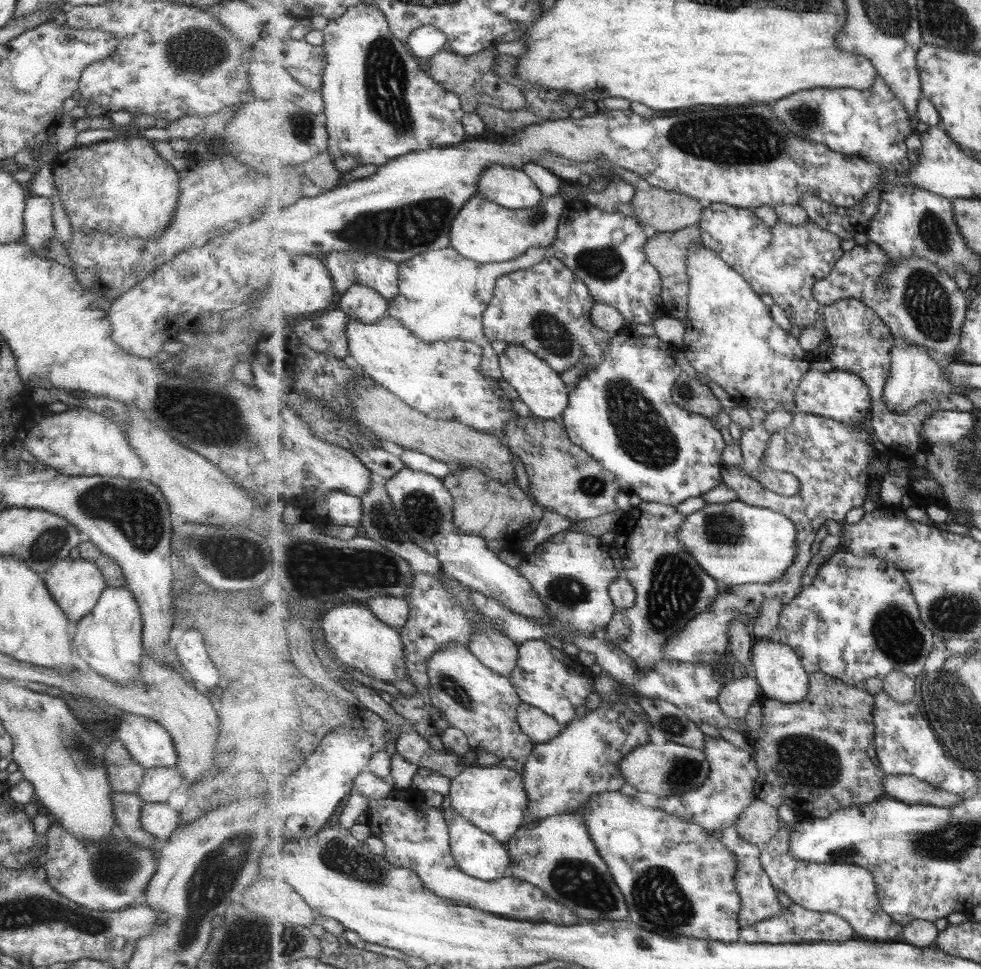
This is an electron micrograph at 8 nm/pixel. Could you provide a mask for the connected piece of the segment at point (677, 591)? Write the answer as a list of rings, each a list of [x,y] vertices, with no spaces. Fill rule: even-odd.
[[[642,501],[625,513],[615,530],[613,548],[618,551],[623,561],[626,577],[635,587],[636,603],[627,610],[616,611],[606,628],[606,637],[609,642],[616,644],[625,654],[628,654],[641,670],[649,670],[658,662],[665,660],[664,646],[668,638],[679,634],[688,622],[705,612],[724,589],[716,578],[707,574],[707,571],[690,552],[686,551],[684,544],[678,539],[678,530],[685,519],[686,515],[681,514],[674,506]]]

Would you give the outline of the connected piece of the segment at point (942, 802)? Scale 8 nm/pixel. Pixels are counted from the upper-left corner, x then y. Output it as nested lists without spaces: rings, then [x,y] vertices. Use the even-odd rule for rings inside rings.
[[[888,774],[884,778],[883,790],[885,796],[891,796],[900,802],[917,805],[930,805],[939,807],[953,807],[964,798],[957,794],[949,794],[945,790],[939,790],[920,778],[909,774]]]

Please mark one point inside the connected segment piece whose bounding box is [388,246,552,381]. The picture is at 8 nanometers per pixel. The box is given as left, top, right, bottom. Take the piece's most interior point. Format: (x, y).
(443, 296)

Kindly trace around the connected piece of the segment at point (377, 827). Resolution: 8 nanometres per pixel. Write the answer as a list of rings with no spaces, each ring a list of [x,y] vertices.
[[[395,798],[369,800],[367,824],[373,835],[380,836],[386,844],[385,859],[400,867],[409,867],[423,880],[425,886],[438,895],[450,898],[455,903],[477,907],[499,916],[510,917],[521,922],[551,922],[557,926],[575,926],[579,916],[562,902],[551,898],[541,887],[532,882],[517,878],[512,874],[494,880],[484,881],[469,876],[457,865],[450,843],[449,822],[445,819],[445,810],[433,810],[425,806],[419,810],[415,804]]]

